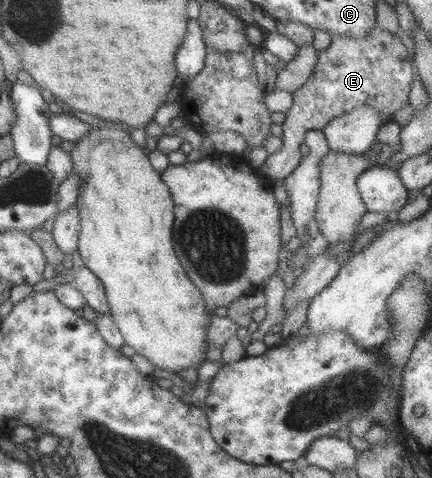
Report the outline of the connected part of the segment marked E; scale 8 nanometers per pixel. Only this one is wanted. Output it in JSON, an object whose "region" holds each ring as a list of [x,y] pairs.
{"region":[[[373,24],[370,32],[361,39],[334,37],[331,43],[317,52],[317,62],[305,84],[291,92],[293,104],[284,112],[281,124],[283,146],[268,154],[265,162],[257,168],[269,180],[289,176],[299,164],[304,153],[303,139],[308,130],[321,131],[332,119],[359,105],[369,105],[381,113],[383,122],[392,121],[395,110],[408,102],[409,89],[413,83],[414,68],[408,60],[407,50],[398,36],[383,31]]]}

